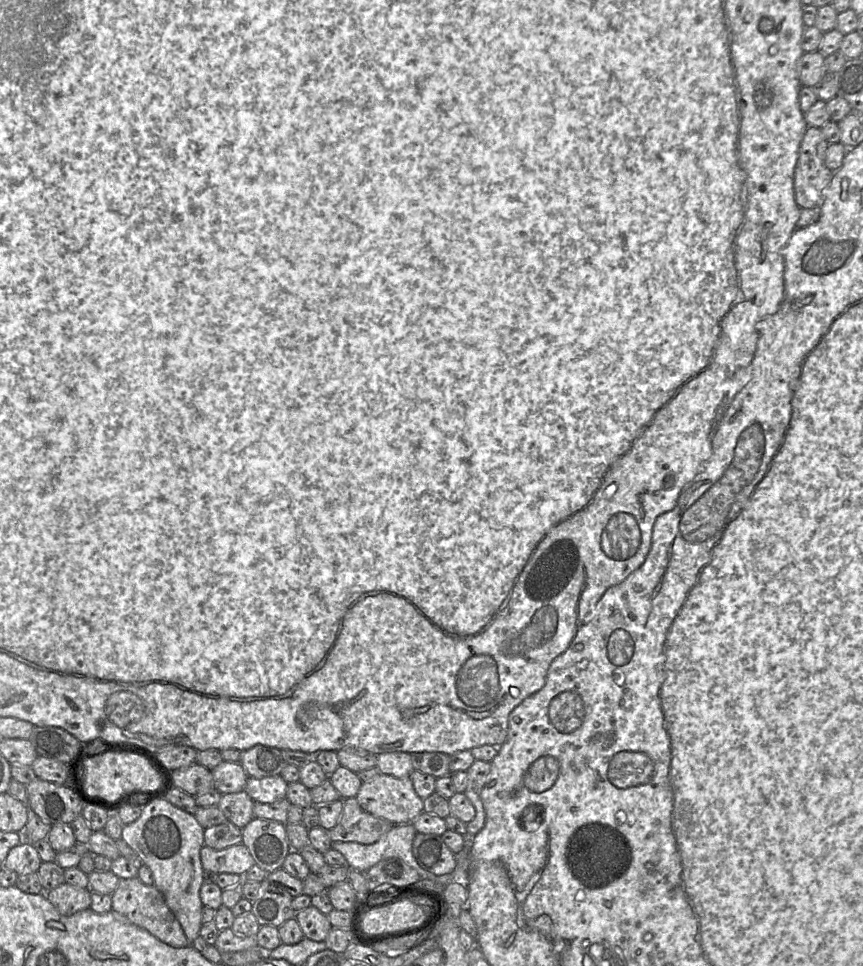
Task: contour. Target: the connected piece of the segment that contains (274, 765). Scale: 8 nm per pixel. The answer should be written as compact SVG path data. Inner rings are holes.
M258 744L241 751L240 764L248 777L264 778L280 775L287 762L282 750Z

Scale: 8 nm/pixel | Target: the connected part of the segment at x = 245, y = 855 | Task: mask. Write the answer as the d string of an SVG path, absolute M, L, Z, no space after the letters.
M242 842L224 849L213 849L203 845L200 858L206 875L220 873L244 875L255 864L248 848Z

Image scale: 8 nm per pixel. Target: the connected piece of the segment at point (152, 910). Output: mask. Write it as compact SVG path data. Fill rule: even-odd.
M138 877L120 879L111 896L112 911L125 917L136 926L147 930L160 941L173 947L190 945L179 921L168 907L163 894L154 885L144 884Z

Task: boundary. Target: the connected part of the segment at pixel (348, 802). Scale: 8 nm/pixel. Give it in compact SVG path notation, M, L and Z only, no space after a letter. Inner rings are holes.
M356 797L343 799L341 817L331 830L332 842L355 842L370 845L387 833L393 824L362 809Z

